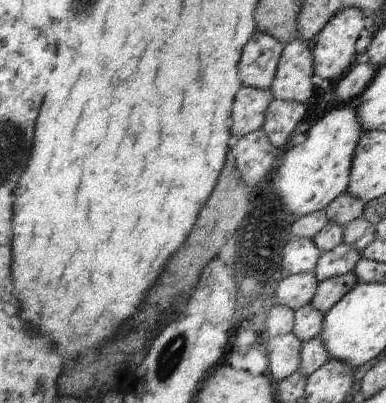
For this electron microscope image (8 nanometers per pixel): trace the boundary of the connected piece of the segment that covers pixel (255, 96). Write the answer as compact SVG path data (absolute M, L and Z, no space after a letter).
M242 86L234 98L232 108L232 138L236 140L247 133L262 130L265 111L272 100L274 99L270 90Z

